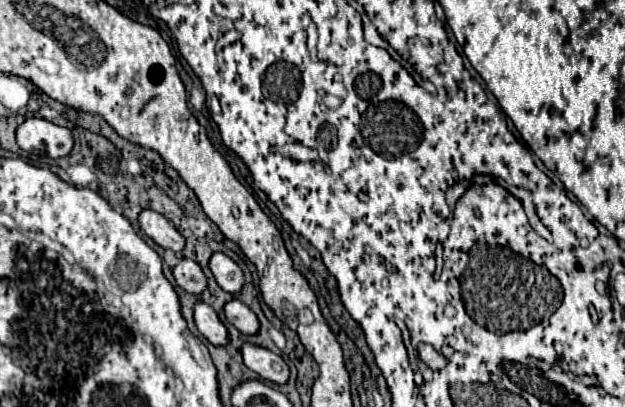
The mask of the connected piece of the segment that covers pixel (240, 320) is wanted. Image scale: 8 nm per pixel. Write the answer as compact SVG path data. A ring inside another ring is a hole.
M232 299L226 307L224 307L226 319L244 335L256 335L260 331L260 321L258 315L246 307L244 303L240 303L238 299Z

